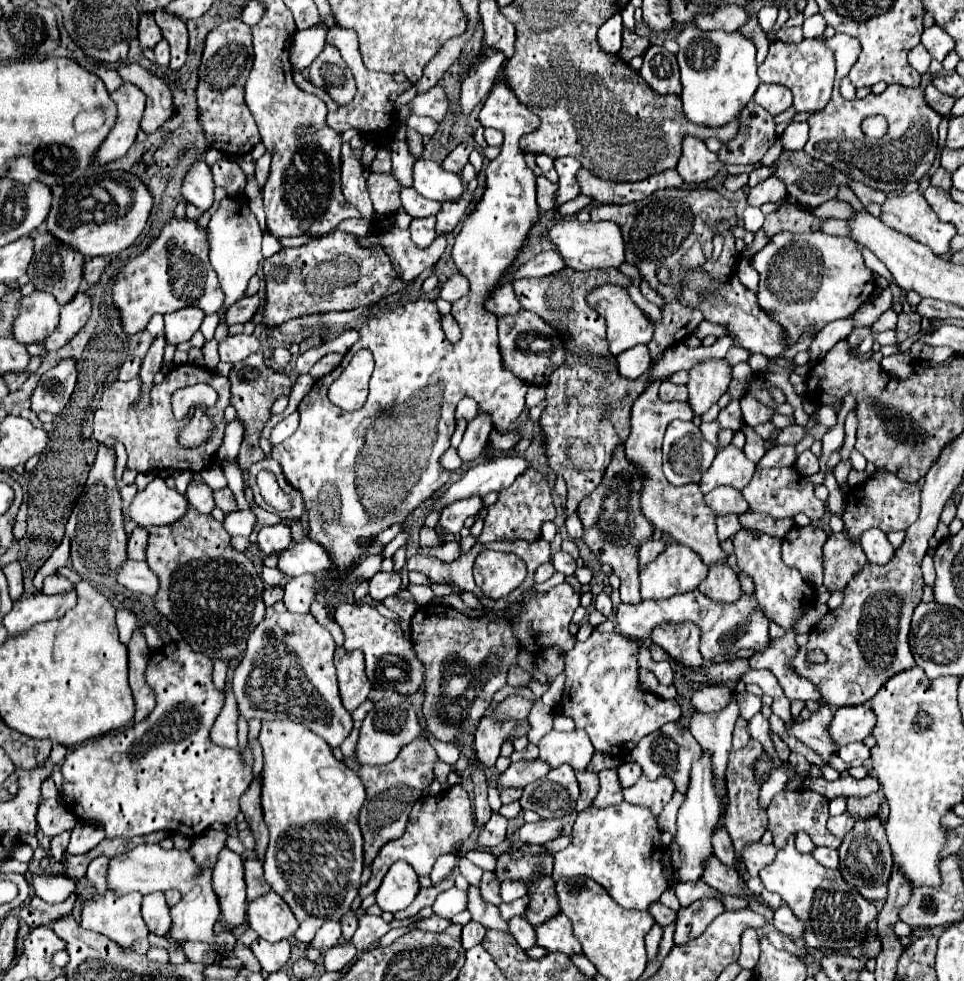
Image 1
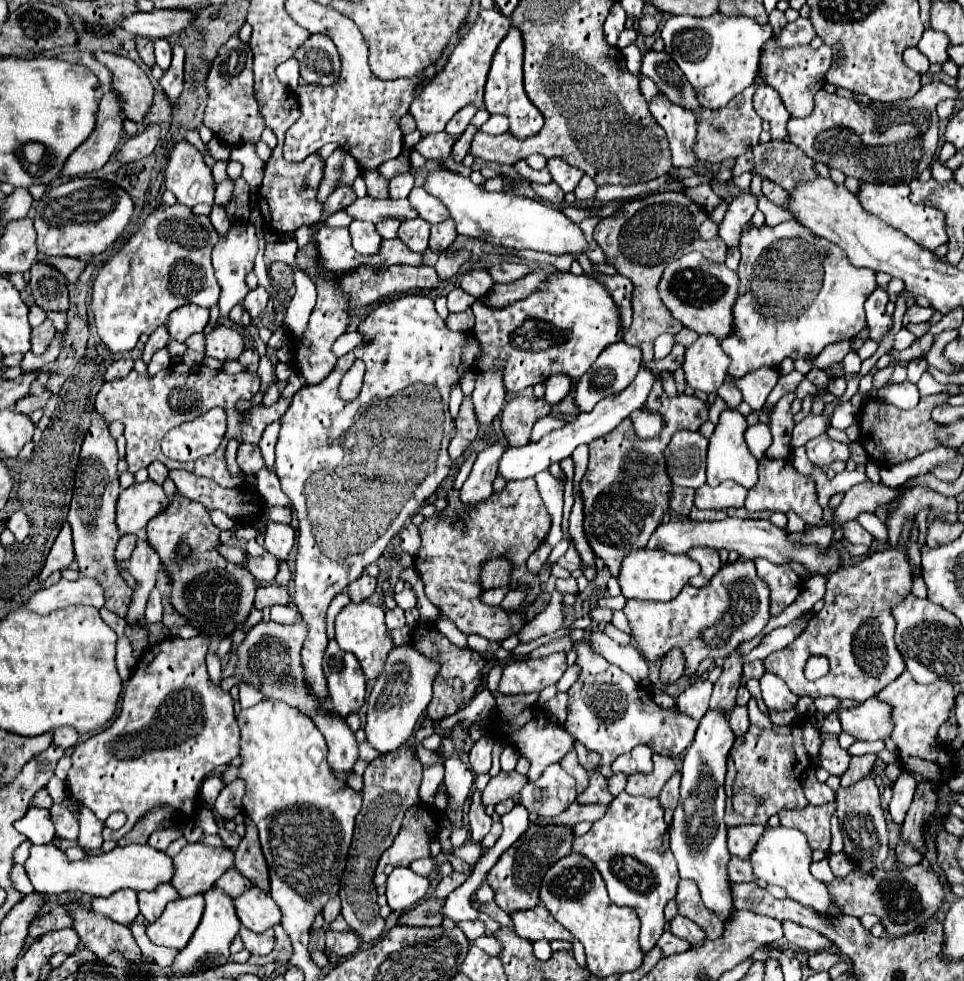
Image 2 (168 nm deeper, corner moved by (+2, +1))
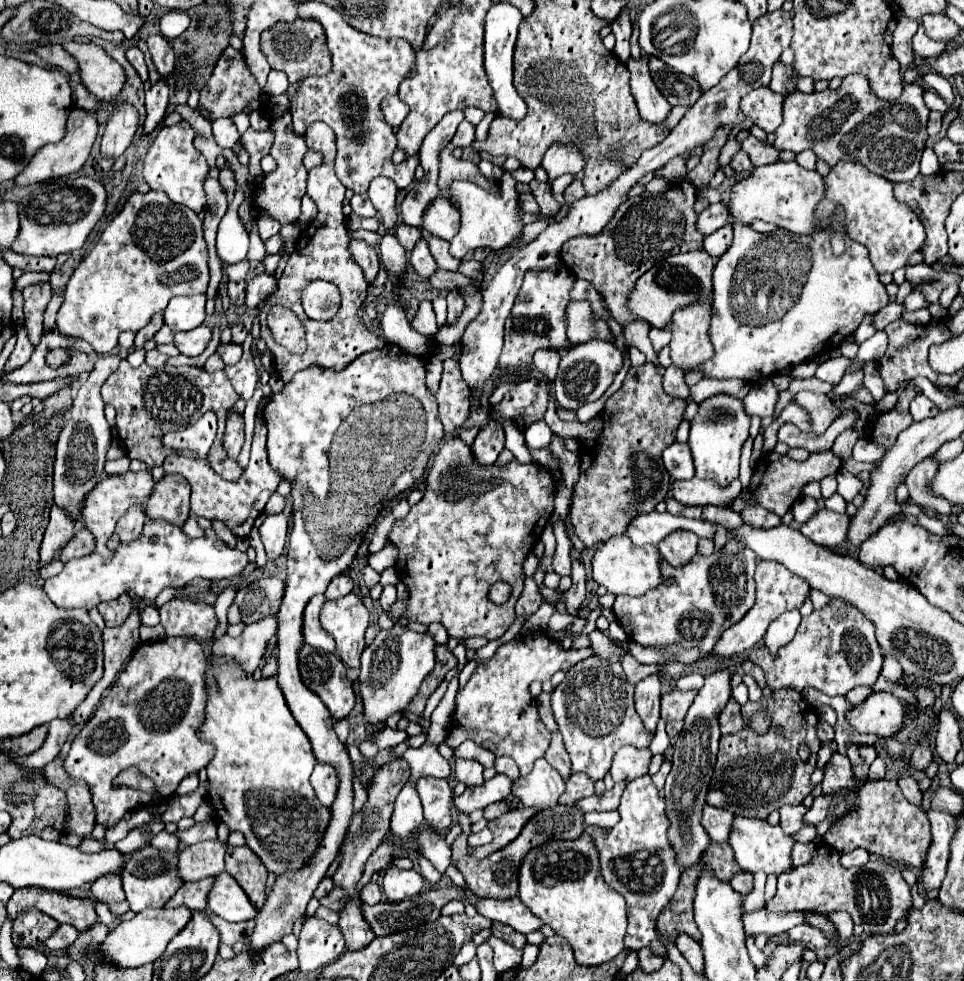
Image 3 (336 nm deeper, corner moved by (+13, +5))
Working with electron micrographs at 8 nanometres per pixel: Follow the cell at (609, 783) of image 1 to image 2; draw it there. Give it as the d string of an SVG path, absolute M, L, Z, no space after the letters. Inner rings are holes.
M600 772L590 774L590 786L578 794L580 804L610 804L612 796L608 792L608 780Z

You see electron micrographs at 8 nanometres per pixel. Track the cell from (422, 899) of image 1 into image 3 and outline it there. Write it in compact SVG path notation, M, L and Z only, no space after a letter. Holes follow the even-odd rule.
M521 808L521 810L515 810L515 812L507 812L495 820L491 820L488 823L488 828L493 833L493 840L491 844L485 844L485 846L479 846L479 848L469 848L469 854L477 860L481 858L487 858L489 854L501 850L505 844L509 844L511 840L515 840L521 832L521 828L525 826L525 822L537 814L537 810L533 808Z

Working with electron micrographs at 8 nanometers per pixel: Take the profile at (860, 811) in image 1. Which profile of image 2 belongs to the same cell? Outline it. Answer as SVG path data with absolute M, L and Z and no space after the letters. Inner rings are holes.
M864 754L864 756L852 756L850 762L850 770L846 772L846 776L842 776L842 786L862 778L866 774L866 770L870 770L876 762L876 754Z

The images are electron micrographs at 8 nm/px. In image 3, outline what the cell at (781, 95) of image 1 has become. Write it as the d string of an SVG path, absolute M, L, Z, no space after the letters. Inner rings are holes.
M765 86L755 88L741 98L743 114L751 118L767 134L775 132L777 126L781 124L781 106L783 106L783 96L771 92Z

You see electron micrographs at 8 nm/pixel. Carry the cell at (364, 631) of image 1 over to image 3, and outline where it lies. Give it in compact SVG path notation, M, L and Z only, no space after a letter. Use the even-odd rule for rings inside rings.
M351 592L339 600L331 600L321 610L321 626L335 638L337 654L349 668L359 668L359 656L365 648L365 630L369 626L369 610Z

